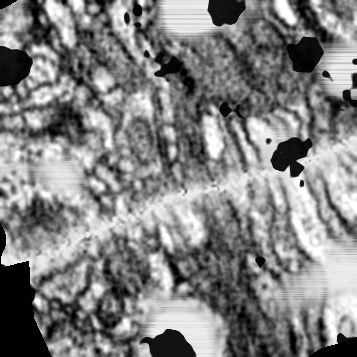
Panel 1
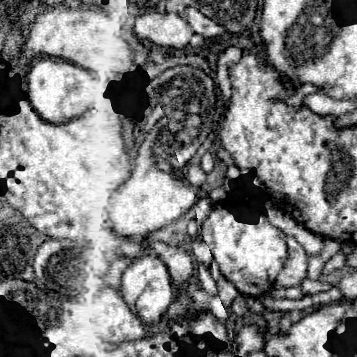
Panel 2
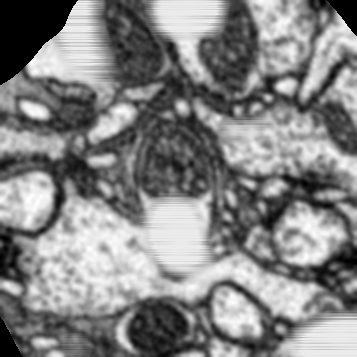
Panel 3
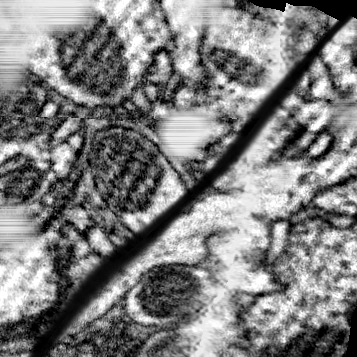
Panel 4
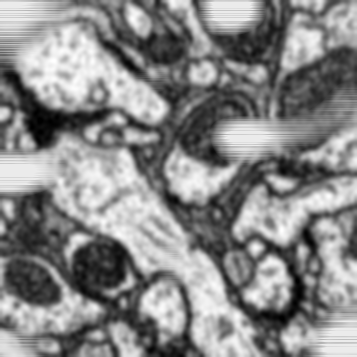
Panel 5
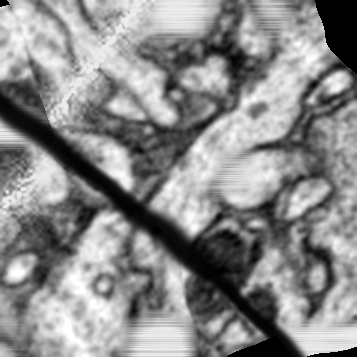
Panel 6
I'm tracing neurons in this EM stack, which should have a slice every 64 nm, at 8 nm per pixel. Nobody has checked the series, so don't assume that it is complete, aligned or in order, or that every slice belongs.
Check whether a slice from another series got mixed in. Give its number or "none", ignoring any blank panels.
1

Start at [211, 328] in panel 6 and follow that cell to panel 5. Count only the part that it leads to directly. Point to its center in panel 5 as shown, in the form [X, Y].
[7, 206]

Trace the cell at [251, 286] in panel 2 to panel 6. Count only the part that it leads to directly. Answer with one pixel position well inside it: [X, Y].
[213, 75]

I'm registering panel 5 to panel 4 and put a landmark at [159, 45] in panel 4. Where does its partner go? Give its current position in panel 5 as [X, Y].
[354, 155]

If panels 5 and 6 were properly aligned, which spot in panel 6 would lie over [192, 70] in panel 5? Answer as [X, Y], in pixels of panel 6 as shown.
[53, 199]

